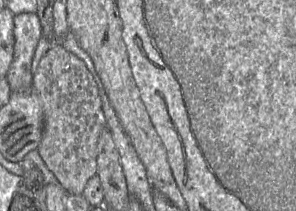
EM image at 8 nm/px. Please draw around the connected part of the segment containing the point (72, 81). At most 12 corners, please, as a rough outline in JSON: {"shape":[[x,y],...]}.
{"shape":[[59,43],[32,87],[39,155],[68,194],[97,173],[106,128],[84,62]]}

